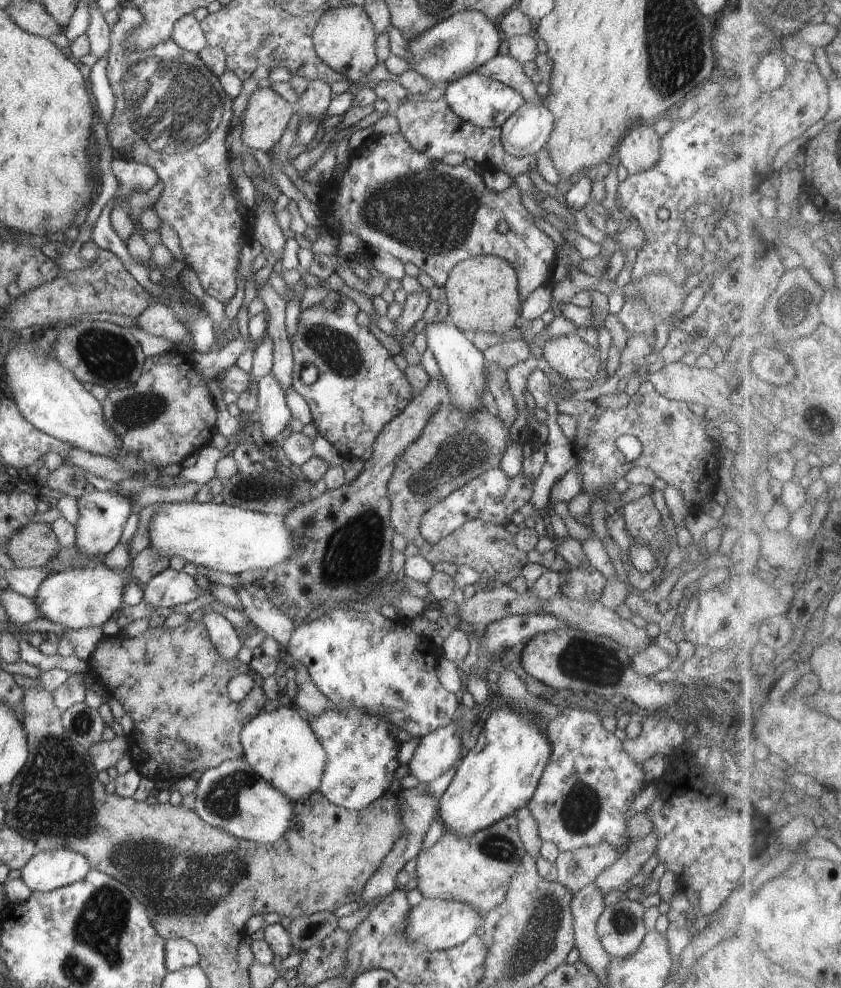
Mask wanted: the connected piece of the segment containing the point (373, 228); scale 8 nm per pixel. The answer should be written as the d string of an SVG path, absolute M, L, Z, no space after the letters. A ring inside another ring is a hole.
M400 132L397 134L388 134L386 136L373 133L368 136L368 138L364 140L364 144L362 144L360 148L356 149L350 156L348 167L345 175L342 176L342 180L336 183L329 183L323 187L323 191L320 192L322 199L318 205L321 210L320 216L322 216L322 226L328 226L325 222L326 216L330 216L330 218L338 220L338 234L339 232L342 232L340 235L356 234L356 236L364 242L368 253L373 254L376 251L386 252L386 254L392 254L392 256L398 258L398 260L400 260L400 262L404 265L414 264L414 266L417 266L420 271L426 272L426 274L428 274L428 276L430 276L430 278L432 278L436 285L440 288L446 284L447 274L449 271L453 270L454 266L457 266L464 260L475 258L477 255L496 256L497 258L502 258L503 260L506 260L506 262L510 262L510 264L514 266L514 270L516 270L516 274L518 275L517 289L520 300L523 303L534 289L542 286L542 284L550 278L550 274L552 274L552 272L548 270L548 268L552 268L552 264L557 262L557 245L552 240L552 237L547 236L536 227L536 224L531 218L532 214L530 214L530 212L528 212L522 205L521 193L522 190L516 186L515 182L513 182L509 188L504 190L504 192L494 192L494 190L490 190L485 186L482 176L476 174L474 170L468 169L463 165L448 166L448 164L444 164L444 162L440 162L438 160L432 161L430 158L426 158L422 152L414 150L414 148L408 144L406 138L404 138ZM500 222L507 222L508 226L510 226L506 234L502 234L502 232L498 230L498 224L500 224Z

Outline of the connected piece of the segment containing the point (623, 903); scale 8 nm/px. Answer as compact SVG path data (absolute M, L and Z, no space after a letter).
M626 897L612 906L605 906L596 931L601 946L610 957L631 956L642 945L647 934L644 913L640 902Z

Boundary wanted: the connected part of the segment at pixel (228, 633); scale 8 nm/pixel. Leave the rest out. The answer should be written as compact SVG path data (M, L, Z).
M208 605L200 609L203 611L201 622L206 626L210 641L214 644L214 648L218 650L220 658L226 660L226 662L237 658L242 645L240 643L240 636L235 627L224 616L222 616L222 614L215 612L211 606Z

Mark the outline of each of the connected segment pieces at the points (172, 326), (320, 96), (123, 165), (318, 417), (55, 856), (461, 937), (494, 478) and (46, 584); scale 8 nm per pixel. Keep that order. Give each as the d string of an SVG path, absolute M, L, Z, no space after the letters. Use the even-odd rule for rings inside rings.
M152 304L138 319L137 324L140 330L144 330L148 334L166 338L173 344L184 342L190 346L191 350L193 349L194 342L192 342L190 332L176 320L172 310L164 304Z
M320 80L310 81L306 92L300 96L295 109L298 112L300 120L302 118L323 118L327 117L326 112L334 95L331 92L331 86Z
M124 158L113 159L111 170L121 185L120 194L115 198L112 210L117 205L123 207L124 196L133 191L148 191L159 181L158 174L150 166Z
M341 294L341 297L342 302L335 310L327 310L316 304L300 312L298 330L291 343L294 360L292 387L308 403L312 422L319 426L318 435L326 438L345 459L354 458L366 462L372 458L378 434L406 408L413 398L413 389L388 350L368 328L359 326L356 322L358 306L344 295ZM306 365L314 365L318 369L318 378L311 385L304 384L300 378Z
M67 849L40 851L20 869L20 878L31 891L52 892L83 880L91 871L90 860L78 852Z
M424 898L418 906L412 907L408 914L406 924L406 936L414 946L428 948L428 950L449 950L460 944L464 944L468 938L476 935L477 928L483 925L484 914L476 912L472 906L464 902L430 900Z
M500 467L492 468L432 506L422 516L420 533L426 542L436 544L438 540L442 540L448 534L460 529L467 521L474 519L500 524L500 526L508 525L512 515L526 502L530 502L534 485L535 481L528 479L522 473L515 477L508 477Z
M96 563L92 567L87 565L86 568L68 568L50 574L40 584L32 602L46 619L70 631L103 627L122 605L125 586L130 580L127 571L111 569L104 563Z

